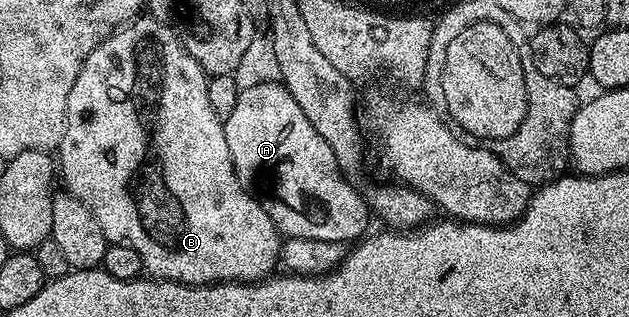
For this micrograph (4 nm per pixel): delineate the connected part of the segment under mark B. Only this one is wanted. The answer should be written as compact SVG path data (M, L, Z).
M138 17L131 23L108 35L99 46L83 61L71 93L67 93L67 117L65 132L59 148L59 179L64 190L79 197L87 209L99 221L109 243L131 245L143 261L145 271L155 279L169 279L172 283L190 283L193 287L206 287L209 283L256 283L268 279L278 270L281 261L283 236L277 226L267 217L263 205L239 181L231 161L231 149L227 149L225 124L211 110L211 101L207 97L207 85L210 76L191 57L188 46L177 37L170 24L161 23L152 17Z

